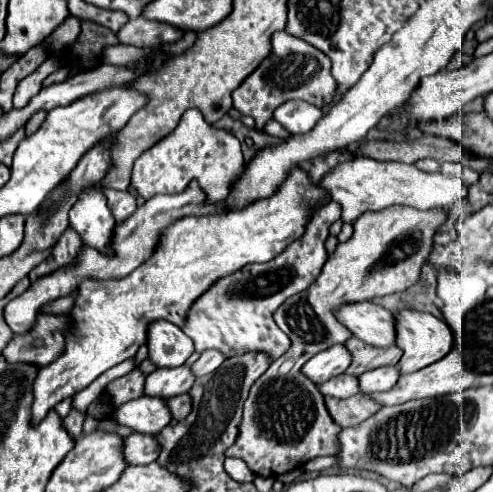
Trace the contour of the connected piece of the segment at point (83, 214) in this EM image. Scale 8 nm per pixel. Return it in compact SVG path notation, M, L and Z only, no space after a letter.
M86 187L80 193L80 201L70 209L70 227L80 233L86 245L108 253L108 243L114 229L114 217L106 205L106 197L100 189Z

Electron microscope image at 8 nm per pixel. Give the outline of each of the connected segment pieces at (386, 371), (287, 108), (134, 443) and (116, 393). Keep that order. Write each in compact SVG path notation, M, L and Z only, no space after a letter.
M386 365L380 369L370 369L368 373L362 373L360 379L360 389L364 393L372 393L372 391L388 391L394 387L394 383L398 381L400 373L396 365Z
M286 101L274 111L274 119L288 133L308 133L320 117L322 111L306 101Z
M132 433L122 441L122 455L128 465L148 465L158 457L158 443L152 435Z
M134 369L134 371L130 371L128 375L112 381L112 383L106 387L106 391L112 395L114 405L118 407L118 405L122 405L122 403L126 403L126 401L132 401L132 399L138 399L138 397L144 395L144 393L142 393L142 391L144 391L144 379L146 379L146 377L142 375L142 371Z

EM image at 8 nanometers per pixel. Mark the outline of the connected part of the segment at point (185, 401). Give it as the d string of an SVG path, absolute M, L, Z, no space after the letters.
M176 395L176 397L168 399L168 409L172 413L172 419L180 421L180 419L184 419L190 413L192 401L190 401L188 395Z

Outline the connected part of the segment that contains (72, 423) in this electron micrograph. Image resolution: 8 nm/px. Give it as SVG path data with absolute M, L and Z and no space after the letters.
M72 409L70 415L64 417L64 429L66 429L68 433L72 433L74 437L80 437L80 435L82 435L84 419L86 419L86 413L76 413L76 409Z

